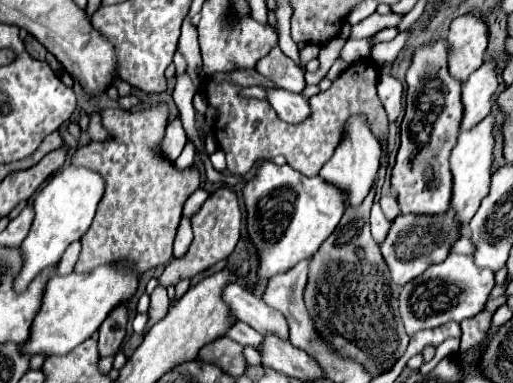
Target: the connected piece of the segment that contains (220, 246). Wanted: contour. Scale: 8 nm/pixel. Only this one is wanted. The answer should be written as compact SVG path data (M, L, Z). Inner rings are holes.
M219 187L217 191L213 191L209 195L209 199L201 205L201 209L191 217L191 227L193 227L193 241L187 249L187 253L183 257L171 259L165 267L165 271L161 273L159 279L151 279L146 285L146 293L151 293L159 283L167 285L175 285L179 279L191 279L193 275L205 271L207 267L227 259L237 241L239 241L239 229L241 229L241 211L239 211L239 203L237 203L237 195L227 187Z

